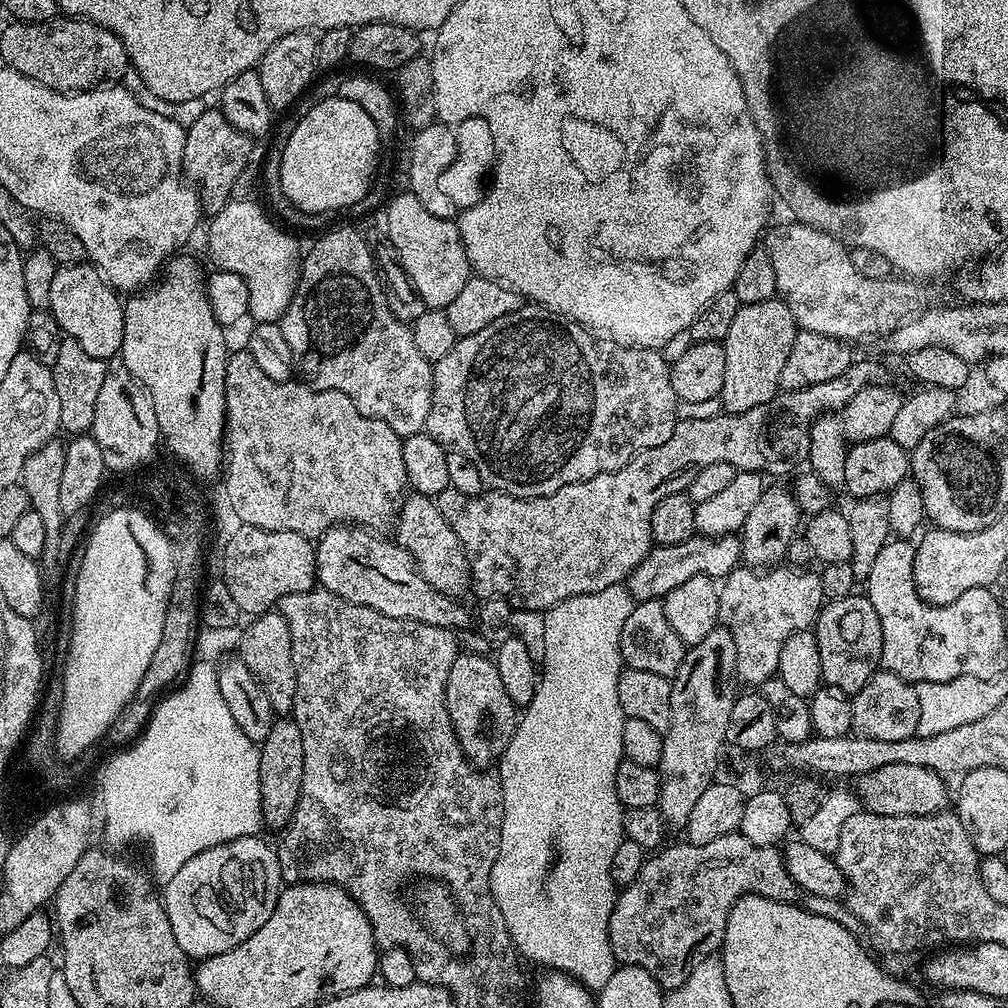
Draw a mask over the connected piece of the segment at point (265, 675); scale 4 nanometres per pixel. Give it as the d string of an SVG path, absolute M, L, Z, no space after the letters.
M279 610L263 612L249 624L252 625L240 636L239 659L244 660L246 666L250 666L250 674L254 674L254 678L258 678L258 682L266 690L266 698L270 698L270 706L277 717L287 717L294 706L298 686L290 626Z

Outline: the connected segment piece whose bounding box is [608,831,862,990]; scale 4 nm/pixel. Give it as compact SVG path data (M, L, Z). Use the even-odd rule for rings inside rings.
M739 831L726 834L722 838L714 838L714 842L705 844L681 842L673 848L668 847L661 847L655 854L649 855L644 861L642 870L638 870L638 878L619 889L608 927L610 946L617 961L620 964L633 964L640 966L642 970L650 970L650 974L654 974L654 978L665 990L682 986L682 982L686 982L686 978L703 960L715 957L723 949L726 922L730 918L730 910L740 896L758 894L774 902L799 904L807 912L838 922L853 934L861 931L860 919L850 911L847 903L818 898L809 892L802 895L794 878L790 878L786 870L784 854L779 847L754 846L754 842L741 836Z

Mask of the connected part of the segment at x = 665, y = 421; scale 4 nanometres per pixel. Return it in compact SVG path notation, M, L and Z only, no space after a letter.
M525 306L514 314L498 318L498 322L490 322L490 326L486 326L486 330L478 330L478 334L459 337L454 350L450 350L446 358L435 361L432 370L432 405L426 418L426 431L445 449L464 452L466 458L478 466L478 474L482 474L489 489L505 492L507 496L549 496L567 484L589 480L600 472L618 470L640 452L662 446L662 442L674 434L674 426L678 422L678 401L672 385L672 370L669 361L664 361L664 354L654 348L624 348L613 340L597 339L584 325L575 324L557 312L539 306Z

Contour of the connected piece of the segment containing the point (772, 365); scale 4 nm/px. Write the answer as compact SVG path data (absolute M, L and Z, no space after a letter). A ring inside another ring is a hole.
M779 298L740 305L738 314L734 314L730 334L726 334L722 342L726 350L726 382L722 382L719 400L723 404L725 413L754 410L754 406L770 402L770 398L774 398L777 392L781 391L782 365L786 363L786 357L790 354L790 346L794 346L797 331L798 325L790 306L786 306Z

